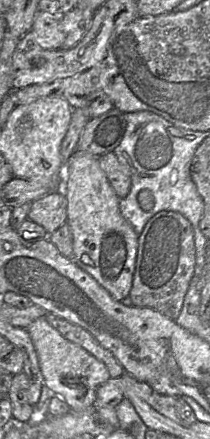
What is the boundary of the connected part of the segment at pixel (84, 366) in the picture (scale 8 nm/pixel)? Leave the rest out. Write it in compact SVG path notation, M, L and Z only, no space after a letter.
M45 316L39 317L33 321L28 326L27 331L37 353L39 367L44 379L44 385L46 385L54 395L64 399L73 411L83 411L95 404L97 389L110 379L107 367L84 348L65 339L47 322Z

